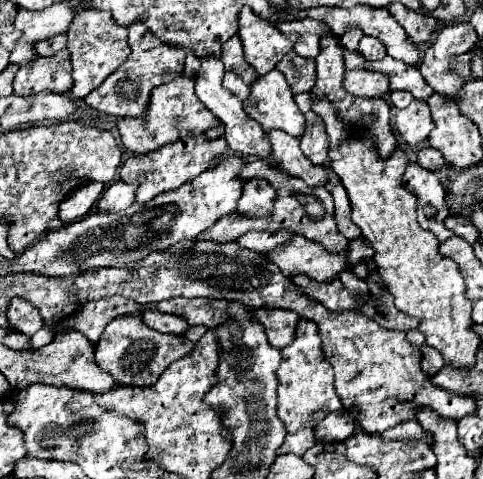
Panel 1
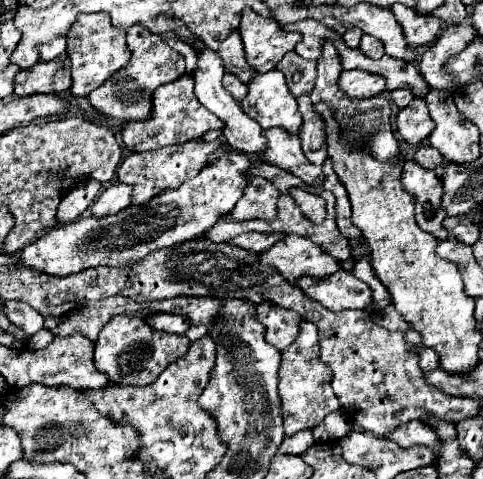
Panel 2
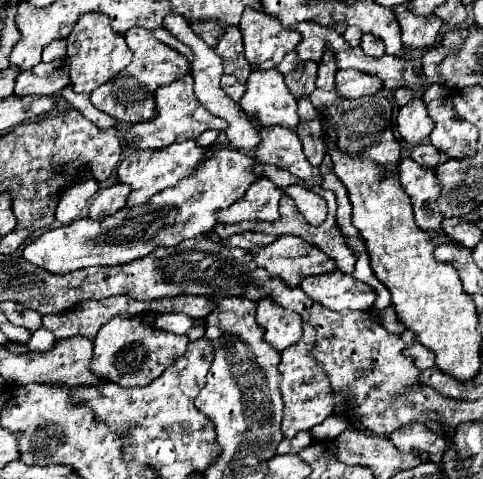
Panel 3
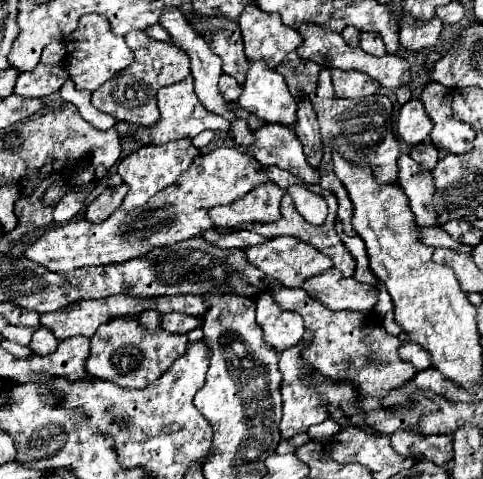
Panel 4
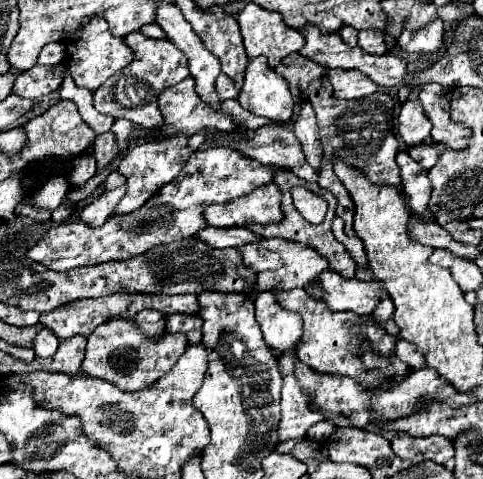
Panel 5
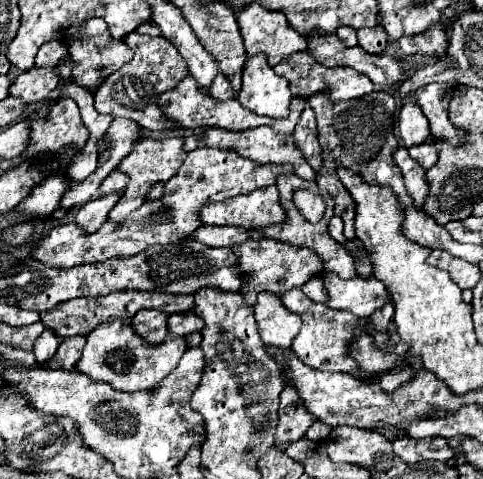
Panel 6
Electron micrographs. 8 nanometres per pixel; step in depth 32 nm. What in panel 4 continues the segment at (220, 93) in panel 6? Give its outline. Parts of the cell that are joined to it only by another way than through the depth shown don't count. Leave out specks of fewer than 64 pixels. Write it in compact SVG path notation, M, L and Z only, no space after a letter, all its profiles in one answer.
M222 74L218 86L220 86L220 92L224 94L224 98L228 98L228 100L232 100L232 102L236 102L238 96L242 94L242 86L236 82L236 78L232 78L232 76L228 76L228 74Z

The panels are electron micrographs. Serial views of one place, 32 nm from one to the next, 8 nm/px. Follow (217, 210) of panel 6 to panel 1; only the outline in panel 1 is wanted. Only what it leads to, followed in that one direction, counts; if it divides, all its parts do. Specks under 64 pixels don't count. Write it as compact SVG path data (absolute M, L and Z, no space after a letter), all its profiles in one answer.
M248 180L244 184L244 194L238 202L238 212L244 216L266 216L272 210L272 200L274 200L274 188L260 180Z

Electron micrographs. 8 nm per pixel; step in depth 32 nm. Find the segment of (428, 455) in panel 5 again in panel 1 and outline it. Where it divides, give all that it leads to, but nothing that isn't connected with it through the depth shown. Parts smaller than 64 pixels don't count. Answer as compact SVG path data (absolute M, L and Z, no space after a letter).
M408 418L408 420L392 426L392 428L386 432L386 436L396 438L396 440L424 440L424 442L428 442L428 444L432 442L432 436L422 430L422 426L416 422L416 418Z

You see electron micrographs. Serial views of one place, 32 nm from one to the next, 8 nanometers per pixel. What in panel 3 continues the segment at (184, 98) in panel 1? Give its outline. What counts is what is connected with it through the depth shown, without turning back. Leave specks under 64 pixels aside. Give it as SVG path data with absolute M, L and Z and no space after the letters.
M190 74L182 76L180 80L168 84L168 86L160 86L156 90L156 118L144 124L132 124L126 134L124 134L124 142L136 150L148 150L148 148L164 148L168 144L174 142L184 142L184 140L194 140L198 138L206 128L216 128L216 130L224 130L226 124L224 120L220 120L218 116L212 116L194 96L192 92L192 82L190 82Z

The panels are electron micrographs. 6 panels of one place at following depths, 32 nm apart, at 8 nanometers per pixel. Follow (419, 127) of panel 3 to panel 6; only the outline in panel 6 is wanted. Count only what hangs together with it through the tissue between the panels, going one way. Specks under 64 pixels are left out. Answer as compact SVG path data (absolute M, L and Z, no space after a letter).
M408 102L402 106L400 118L398 118L398 128L400 128L400 138L404 140L406 148L424 144L426 138L430 136L428 118L422 114L422 108L416 102Z

